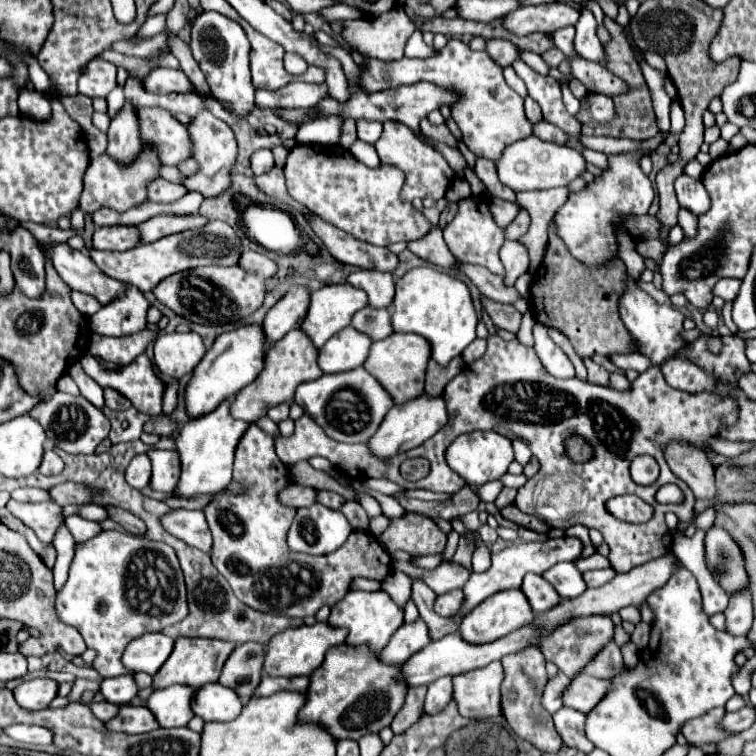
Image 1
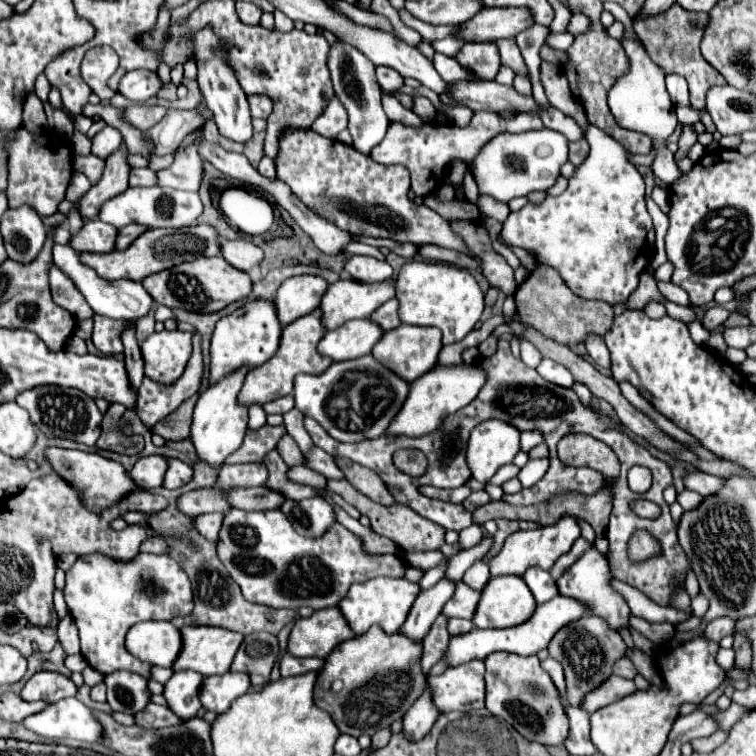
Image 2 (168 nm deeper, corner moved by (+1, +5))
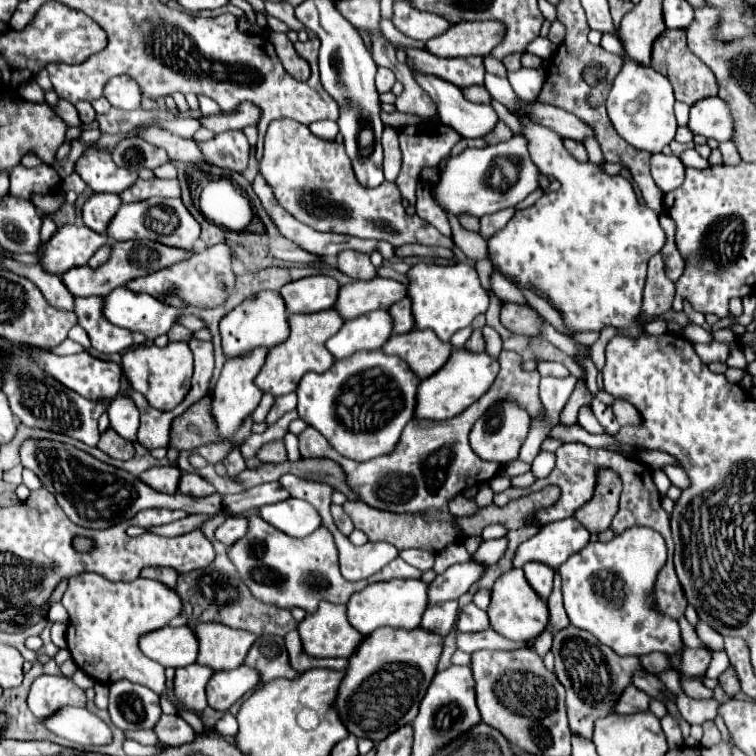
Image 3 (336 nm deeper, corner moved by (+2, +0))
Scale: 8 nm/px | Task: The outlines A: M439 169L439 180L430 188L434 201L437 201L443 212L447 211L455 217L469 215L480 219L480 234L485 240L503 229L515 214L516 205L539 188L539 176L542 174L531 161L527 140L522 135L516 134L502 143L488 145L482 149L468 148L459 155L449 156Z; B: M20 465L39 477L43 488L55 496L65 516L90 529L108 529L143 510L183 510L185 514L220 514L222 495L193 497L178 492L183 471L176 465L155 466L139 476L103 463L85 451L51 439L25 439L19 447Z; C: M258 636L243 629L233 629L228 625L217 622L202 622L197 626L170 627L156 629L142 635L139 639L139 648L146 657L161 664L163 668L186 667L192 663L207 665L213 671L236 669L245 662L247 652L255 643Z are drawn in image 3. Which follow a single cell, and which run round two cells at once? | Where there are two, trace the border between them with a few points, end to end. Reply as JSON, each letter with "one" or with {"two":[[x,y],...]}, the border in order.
{"A":{"two":[[514,207],[508,206],[479,218]]},"B":{"two":[[137,476],[160,492],[178,492]]},"C":{"two":[[194,627],[198,642],[196,662]]}}

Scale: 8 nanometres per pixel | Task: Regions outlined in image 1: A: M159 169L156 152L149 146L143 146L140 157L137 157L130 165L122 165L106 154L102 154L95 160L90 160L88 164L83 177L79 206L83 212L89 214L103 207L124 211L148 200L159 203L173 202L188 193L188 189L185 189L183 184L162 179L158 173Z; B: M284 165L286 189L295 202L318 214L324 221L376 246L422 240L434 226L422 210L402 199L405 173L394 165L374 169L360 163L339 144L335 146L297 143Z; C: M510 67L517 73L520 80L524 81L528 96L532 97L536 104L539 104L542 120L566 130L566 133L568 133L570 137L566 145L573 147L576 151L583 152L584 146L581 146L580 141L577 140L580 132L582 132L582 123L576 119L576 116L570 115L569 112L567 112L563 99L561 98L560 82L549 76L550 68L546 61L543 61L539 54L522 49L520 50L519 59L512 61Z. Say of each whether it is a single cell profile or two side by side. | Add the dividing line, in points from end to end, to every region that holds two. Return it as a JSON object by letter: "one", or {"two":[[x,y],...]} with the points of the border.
{"A":{"two":[[159,176],[156,176],[146,184],[145,190],[148,199]]},"B":"one","C":{"two":[[518,59],[528,64],[540,74],[548,76]]}}

